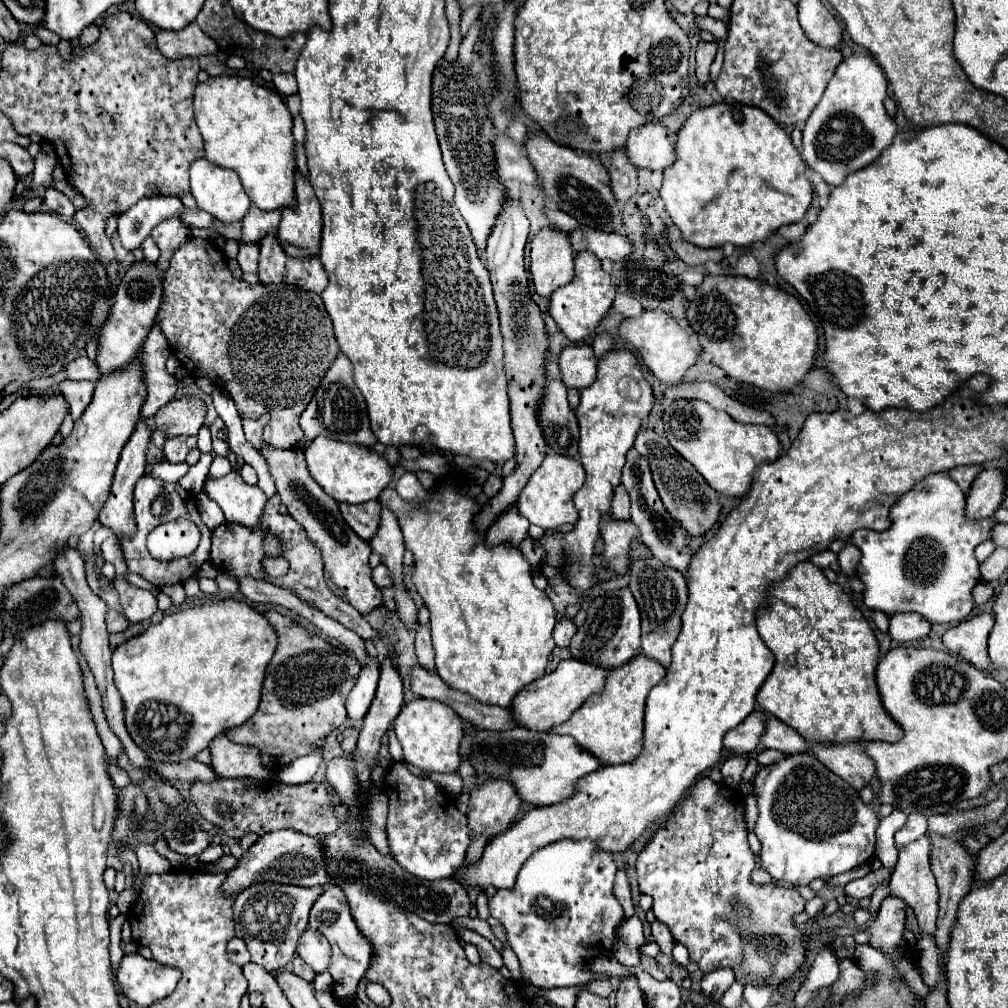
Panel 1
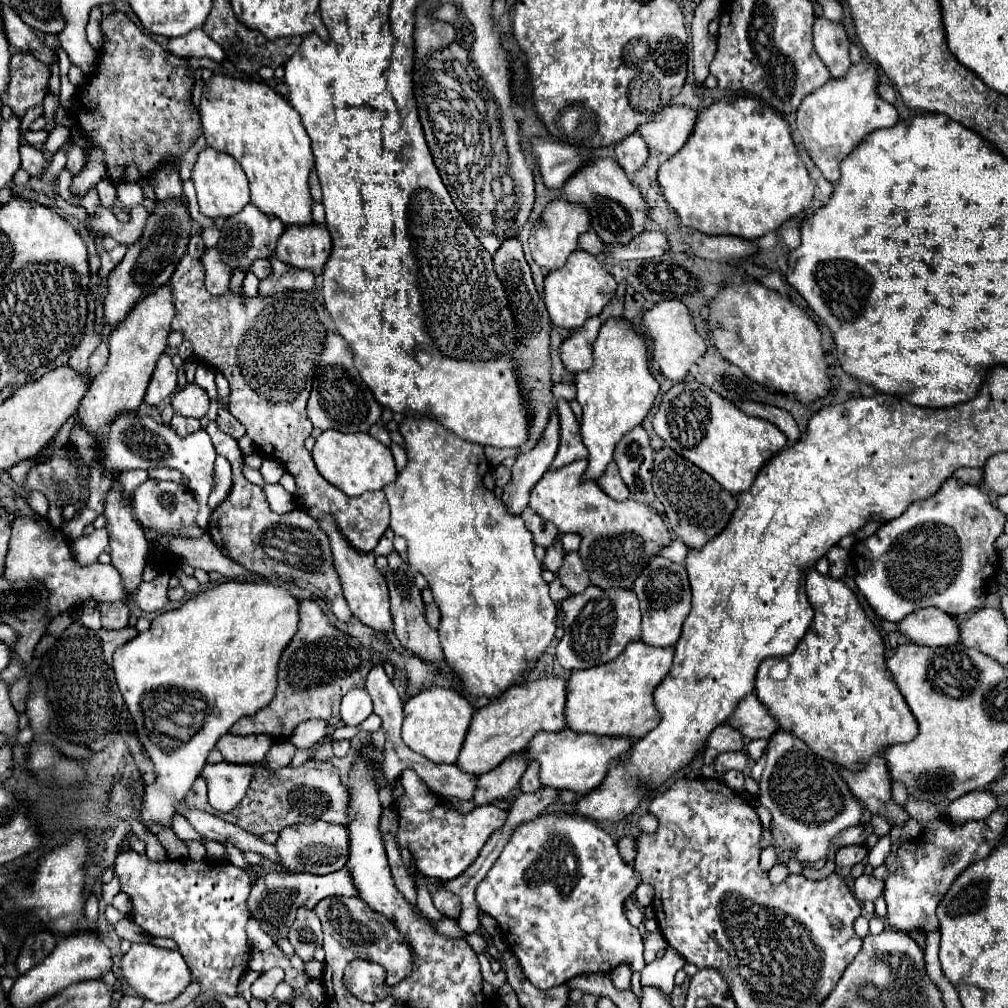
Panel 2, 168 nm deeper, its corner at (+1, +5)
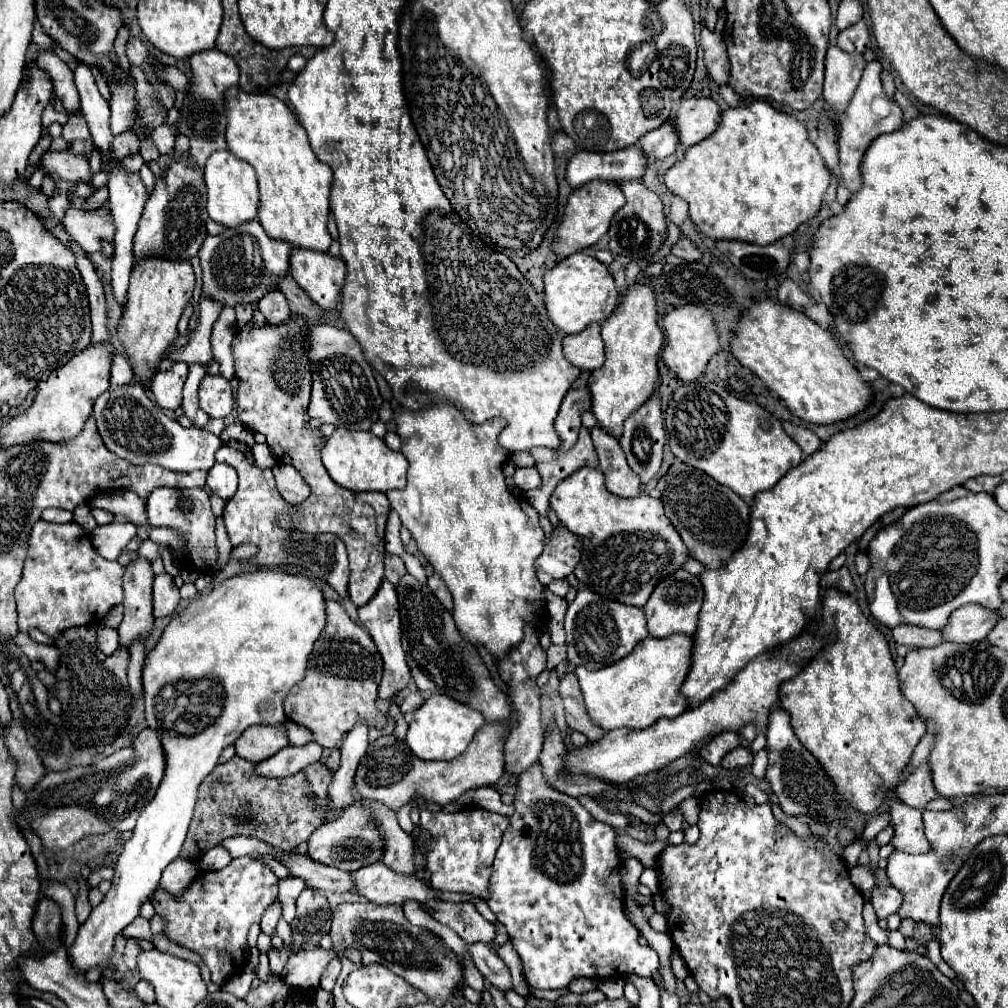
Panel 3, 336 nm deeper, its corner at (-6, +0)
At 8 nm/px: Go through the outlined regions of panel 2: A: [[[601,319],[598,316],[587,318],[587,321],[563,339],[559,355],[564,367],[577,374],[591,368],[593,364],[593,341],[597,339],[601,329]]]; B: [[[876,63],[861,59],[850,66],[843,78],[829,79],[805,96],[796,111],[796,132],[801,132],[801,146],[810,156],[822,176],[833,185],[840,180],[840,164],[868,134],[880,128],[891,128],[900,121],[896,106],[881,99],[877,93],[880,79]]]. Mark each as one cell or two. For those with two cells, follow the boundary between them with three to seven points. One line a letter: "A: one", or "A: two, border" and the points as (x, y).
A: one
B: one

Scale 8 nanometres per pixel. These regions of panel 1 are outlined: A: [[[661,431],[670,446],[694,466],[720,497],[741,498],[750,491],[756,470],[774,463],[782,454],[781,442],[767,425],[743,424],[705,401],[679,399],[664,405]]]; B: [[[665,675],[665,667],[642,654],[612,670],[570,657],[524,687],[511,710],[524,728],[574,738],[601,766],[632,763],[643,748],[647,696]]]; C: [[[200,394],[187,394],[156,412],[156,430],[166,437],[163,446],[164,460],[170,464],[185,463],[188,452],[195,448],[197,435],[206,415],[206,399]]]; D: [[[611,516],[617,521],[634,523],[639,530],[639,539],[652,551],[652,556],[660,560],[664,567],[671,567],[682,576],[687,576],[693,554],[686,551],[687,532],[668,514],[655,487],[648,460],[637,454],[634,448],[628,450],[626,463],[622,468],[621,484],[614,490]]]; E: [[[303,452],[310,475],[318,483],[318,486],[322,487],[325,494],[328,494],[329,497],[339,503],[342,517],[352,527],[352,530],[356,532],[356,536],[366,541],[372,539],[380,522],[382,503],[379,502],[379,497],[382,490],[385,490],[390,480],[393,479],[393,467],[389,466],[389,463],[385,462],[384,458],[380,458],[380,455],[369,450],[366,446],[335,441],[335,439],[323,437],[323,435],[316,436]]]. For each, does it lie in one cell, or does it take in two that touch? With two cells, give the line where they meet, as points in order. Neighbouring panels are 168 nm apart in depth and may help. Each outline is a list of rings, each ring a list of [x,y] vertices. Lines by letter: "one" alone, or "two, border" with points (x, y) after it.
A: one
B: two, border (609, 670), (603, 688), (592, 694), (566, 720), (554, 724), (549, 731)
C: two, border (195, 436), (181, 435), (166, 439)
D: two, border (621, 483), (629, 497), (631, 520)
E: two, border (378, 499), (368, 500), (359, 504), (339, 503)

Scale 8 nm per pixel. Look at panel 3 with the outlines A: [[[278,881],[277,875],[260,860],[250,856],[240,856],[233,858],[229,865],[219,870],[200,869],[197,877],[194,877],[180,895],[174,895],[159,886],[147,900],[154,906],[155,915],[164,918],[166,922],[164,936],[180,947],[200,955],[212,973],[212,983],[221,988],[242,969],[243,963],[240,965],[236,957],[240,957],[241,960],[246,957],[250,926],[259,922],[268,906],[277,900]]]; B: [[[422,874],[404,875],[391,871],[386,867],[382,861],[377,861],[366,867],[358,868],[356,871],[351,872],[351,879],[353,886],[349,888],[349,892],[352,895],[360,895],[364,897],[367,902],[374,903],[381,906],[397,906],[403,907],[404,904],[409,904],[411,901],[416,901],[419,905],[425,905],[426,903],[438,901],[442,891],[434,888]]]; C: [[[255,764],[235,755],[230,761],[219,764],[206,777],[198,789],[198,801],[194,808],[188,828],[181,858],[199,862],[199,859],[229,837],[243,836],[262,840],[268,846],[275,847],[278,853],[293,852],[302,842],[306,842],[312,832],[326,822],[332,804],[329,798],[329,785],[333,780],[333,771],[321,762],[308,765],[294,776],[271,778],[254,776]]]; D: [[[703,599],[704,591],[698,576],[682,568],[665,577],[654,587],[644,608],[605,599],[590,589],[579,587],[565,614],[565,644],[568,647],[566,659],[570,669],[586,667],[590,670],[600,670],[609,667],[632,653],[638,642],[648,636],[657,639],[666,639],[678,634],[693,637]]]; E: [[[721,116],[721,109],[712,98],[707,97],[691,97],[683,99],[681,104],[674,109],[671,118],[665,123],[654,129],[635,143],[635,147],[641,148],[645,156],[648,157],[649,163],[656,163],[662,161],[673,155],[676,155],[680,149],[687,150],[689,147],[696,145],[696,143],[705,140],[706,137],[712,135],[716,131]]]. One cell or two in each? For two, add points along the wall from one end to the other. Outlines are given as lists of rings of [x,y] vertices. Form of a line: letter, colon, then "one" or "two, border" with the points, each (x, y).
A: one
B: one
C: one
D: two, border (643, 608), (646, 622), (649, 635)
E: two, border (670, 119), (675, 134), (680, 148)

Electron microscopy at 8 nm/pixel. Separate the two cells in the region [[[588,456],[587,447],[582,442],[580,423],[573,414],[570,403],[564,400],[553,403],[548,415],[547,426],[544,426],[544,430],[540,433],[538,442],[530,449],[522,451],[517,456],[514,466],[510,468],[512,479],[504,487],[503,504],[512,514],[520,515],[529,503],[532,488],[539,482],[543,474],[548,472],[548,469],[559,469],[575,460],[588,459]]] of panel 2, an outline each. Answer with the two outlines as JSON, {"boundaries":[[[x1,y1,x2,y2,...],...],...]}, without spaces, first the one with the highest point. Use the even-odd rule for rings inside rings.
{"boundaries":[[[559,400,558,414,560,418,560,441,557,454,549,469,559,469,575,460,588,459,587,447,583,445,580,423,573,414,570,403]],[[553,403,547,426,540,433,535,446,517,456,512,470,512,479,504,487,502,501,512,514,520,515,529,503,530,492,543,474,548,472,560,441,560,418,558,405]]]}

